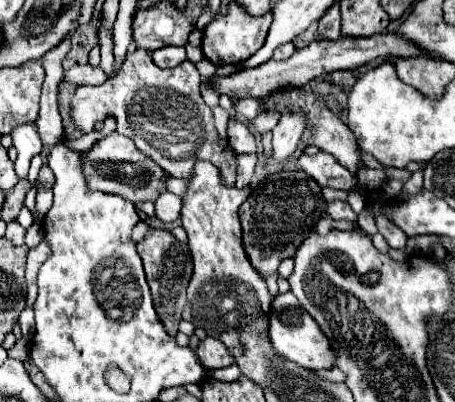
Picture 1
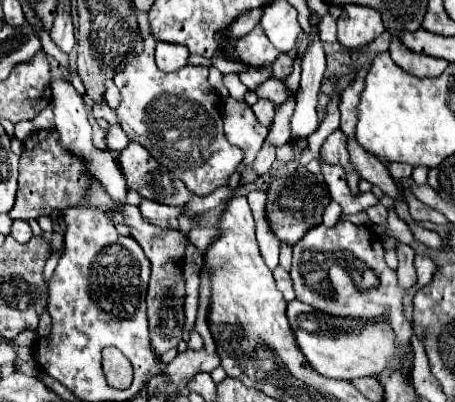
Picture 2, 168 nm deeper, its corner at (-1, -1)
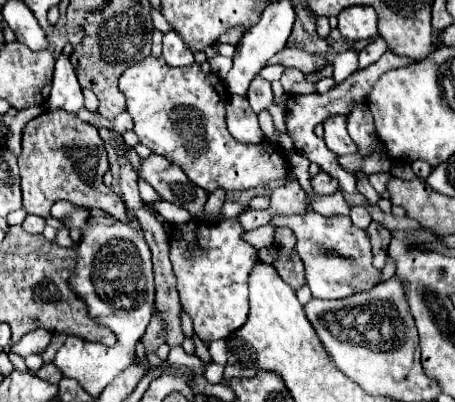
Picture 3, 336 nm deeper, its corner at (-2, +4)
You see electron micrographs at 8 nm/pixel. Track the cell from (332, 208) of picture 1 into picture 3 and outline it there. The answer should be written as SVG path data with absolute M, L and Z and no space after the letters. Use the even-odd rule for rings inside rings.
M386 52L376 64L368 66L368 68L362 68L358 72L354 72L350 78L346 78L344 82L336 84L332 90L328 90L326 94L308 94L308 96L290 96L286 100L286 128L288 128L288 136L294 140L294 146L296 146L296 152L298 154L304 154L310 162L318 164L324 172L328 172L330 176L334 176L338 182L340 182L340 190L342 192L348 192L348 194L354 194L356 192L356 176L352 172L346 172L344 168L340 168L340 164L336 162L336 154L330 152L324 144L322 138L316 138L314 134L314 126L316 124L322 124L328 116L334 116L334 114L348 114L352 110L352 104L362 104L366 102L368 94L372 92L372 86L376 84L376 80L392 70L392 68L398 68L398 66L408 66L412 64L414 60L408 60L408 56L396 56L394 52Z

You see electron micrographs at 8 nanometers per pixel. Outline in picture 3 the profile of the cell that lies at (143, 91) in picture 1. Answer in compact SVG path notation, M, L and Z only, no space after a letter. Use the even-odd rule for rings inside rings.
M148 56L142 62L130 66L120 76L120 90L128 98L128 112L134 118L134 132L140 142L148 146L154 154L164 156L168 162L182 168L182 172L206 192L214 192L216 188L224 190L250 190L272 180L284 180L290 172L286 156L278 144L260 142L260 144L240 144L234 140L226 128L226 110L224 104L228 100L228 90L224 82L216 74L204 74L198 64L186 68L168 66L166 60Z

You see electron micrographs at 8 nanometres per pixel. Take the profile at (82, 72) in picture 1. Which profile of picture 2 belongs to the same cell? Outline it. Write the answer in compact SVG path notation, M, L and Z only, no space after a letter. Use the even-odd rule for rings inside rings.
M49 102L49 105L32 120L32 123L36 131L55 128L53 103Z

